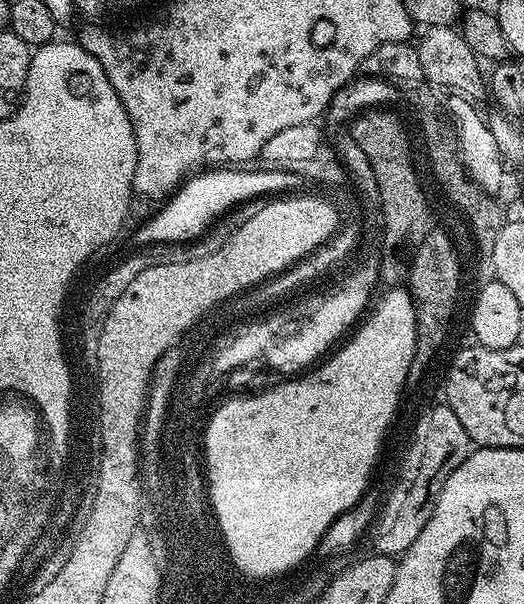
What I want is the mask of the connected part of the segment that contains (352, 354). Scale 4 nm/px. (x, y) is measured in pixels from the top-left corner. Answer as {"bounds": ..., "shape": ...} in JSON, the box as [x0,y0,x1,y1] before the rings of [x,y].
{"bounds":[204,287,418,578],"shape":[[[390,287],[385,292],[382,302],[374,310],[372,310],[373,308],[369,310],[368,316],[370,315],[370,318],[364,323],[362,321],[317,367],[311,368],[293,379],[283,380],[286,382],[276,386],[275,389],[262,391],[258,396],[258,401],[227,403],[226,406],[218,409],[218,417],[213,415],[211,421],[205,424],[205,427],[210,430],[210,444],[204,447],[204,468],[205,478],[208,482],[209,505],[213,520],[216,522],[217,532],[224,542],[225,552],[228,554],[233,568],[243,578],[278,577],[281,573],[287,572],[286,574],[289,574],[291,571],[297,570],[302,565],[300,564],[301,561],[309,553],[313,554],[317,550],[318,542],[328,531],[333,521],[342,513],[348,512],[367,492],[368,486],[366,484],[370,481],[370,472],[374,469],[378,448],[382,445],[382,439],[384,440],[387,436],[389,427],[387,418],[391,417],[392,410],[394,410],[395,393],[400,391],[402,375],[408,373],[418,338],[416,311],[414,310],[414,300],[410,298],[409,288]]]}

